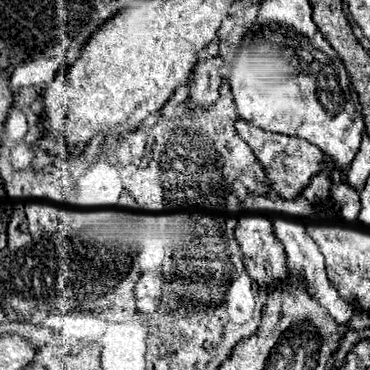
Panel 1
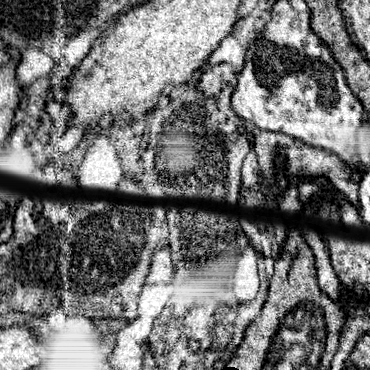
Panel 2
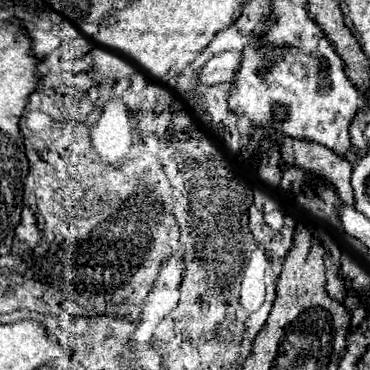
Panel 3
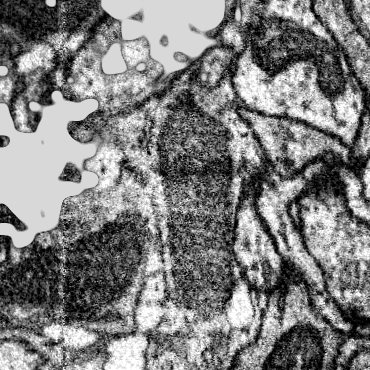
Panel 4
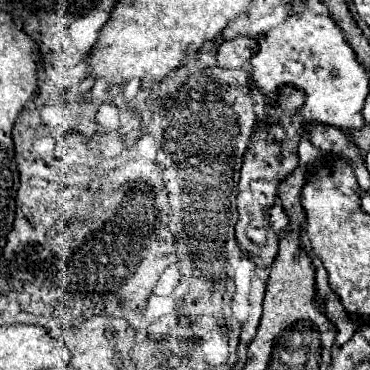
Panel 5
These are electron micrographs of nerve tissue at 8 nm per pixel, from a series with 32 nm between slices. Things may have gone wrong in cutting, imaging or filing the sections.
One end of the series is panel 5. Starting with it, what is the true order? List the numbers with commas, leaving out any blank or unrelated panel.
5, 3, 2, 4, 1

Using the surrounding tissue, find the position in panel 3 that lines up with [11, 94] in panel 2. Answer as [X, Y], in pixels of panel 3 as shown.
[22, 70]

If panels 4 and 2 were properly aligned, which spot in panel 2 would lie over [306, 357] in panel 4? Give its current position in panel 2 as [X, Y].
[310, 338]

